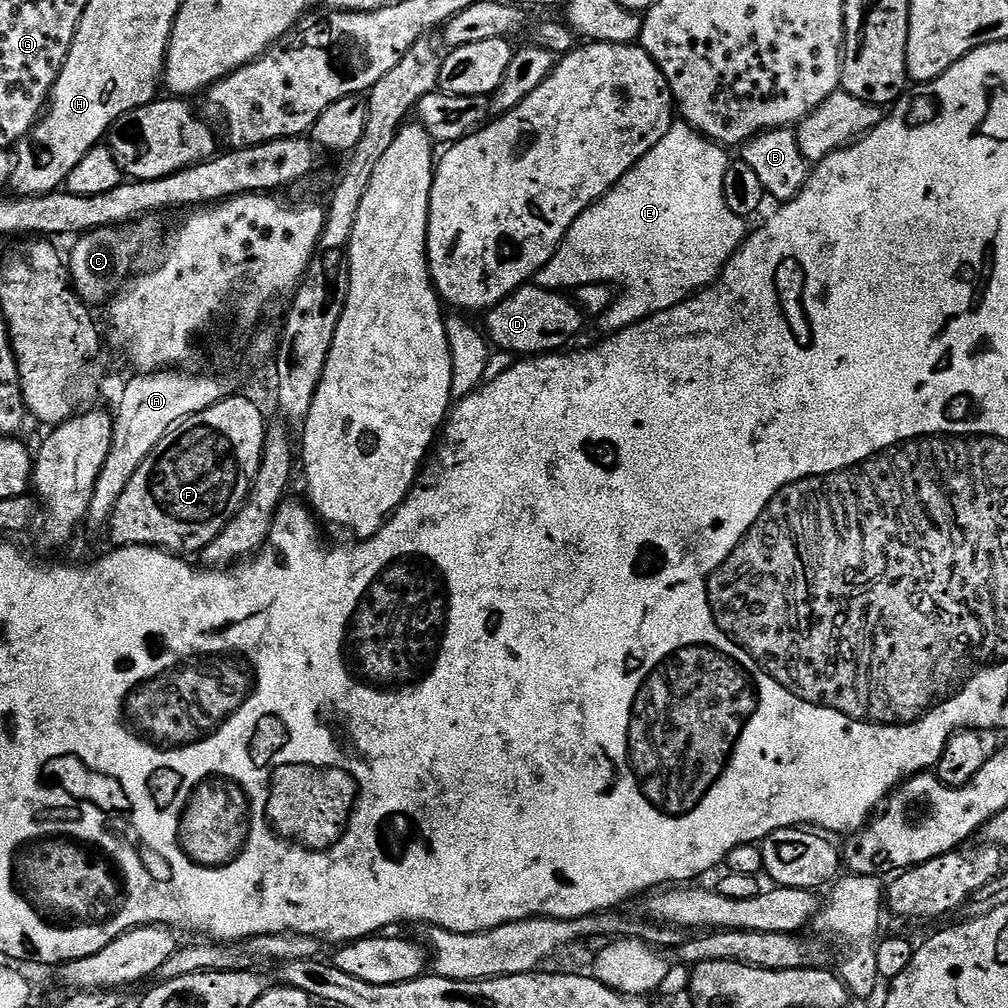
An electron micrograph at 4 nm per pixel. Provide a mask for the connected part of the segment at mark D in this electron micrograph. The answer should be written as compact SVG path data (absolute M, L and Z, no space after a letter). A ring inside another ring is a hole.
M534 282L524 284L501 304L488 309L483 320L482 328L487 339L504 352L517 352L515 355L520 358L535 358L567 349L567 344L583 330L586 323L584 313L571 295L540 288Z

